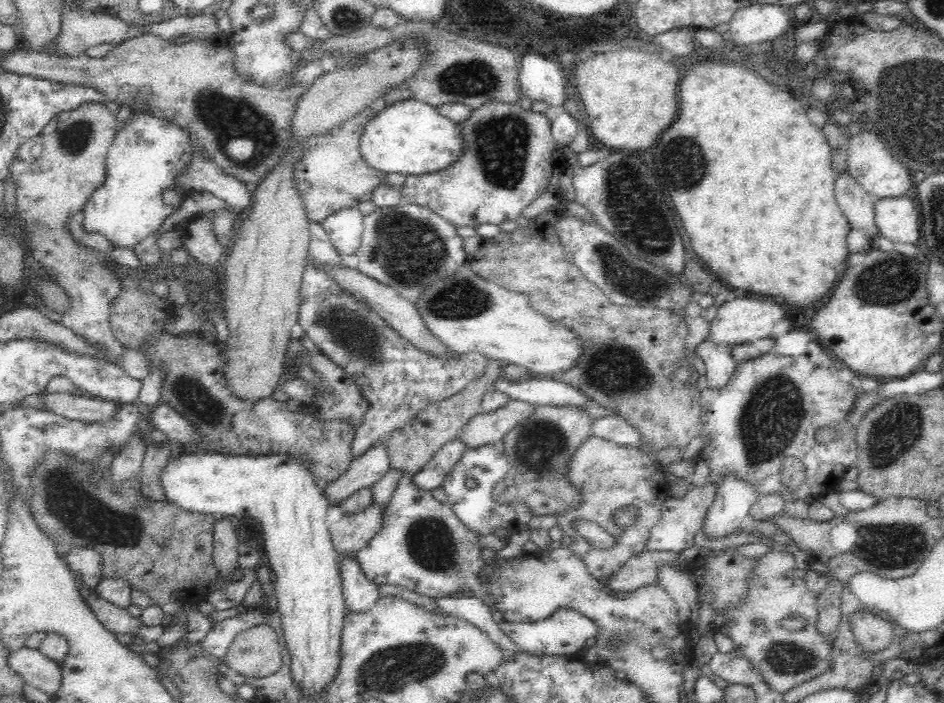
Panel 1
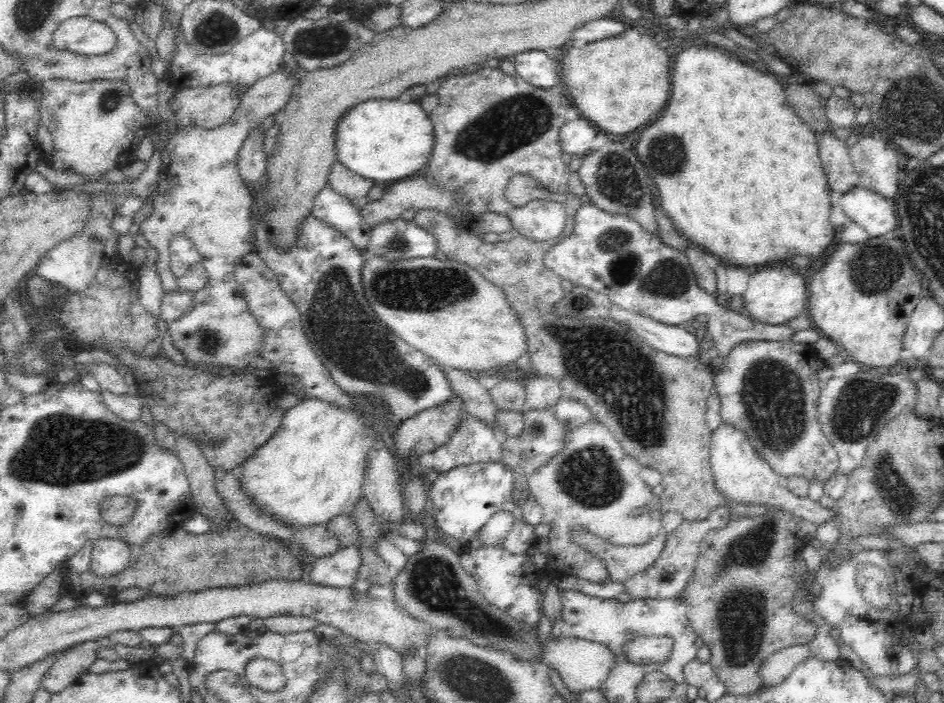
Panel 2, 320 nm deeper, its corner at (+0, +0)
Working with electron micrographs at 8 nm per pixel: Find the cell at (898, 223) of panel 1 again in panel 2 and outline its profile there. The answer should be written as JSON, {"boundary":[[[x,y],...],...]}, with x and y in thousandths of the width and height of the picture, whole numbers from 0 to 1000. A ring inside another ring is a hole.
{"boundary":[[[911,262],[893,275],[891,292],[901,316],[915,324],[922,337],[934,336],[951,319],[947,284],[936,282]]]}

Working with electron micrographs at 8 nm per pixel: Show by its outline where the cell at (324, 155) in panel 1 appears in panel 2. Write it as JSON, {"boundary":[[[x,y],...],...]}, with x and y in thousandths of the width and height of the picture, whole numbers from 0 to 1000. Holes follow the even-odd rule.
{"boundary":[[[354,229],[346,250],[346,260],[358,276],[371,283],[371,287],[381,299],[391,289],[390,270],[398,259],[381,249],[375,248],[364,238],[360,229]]]}

